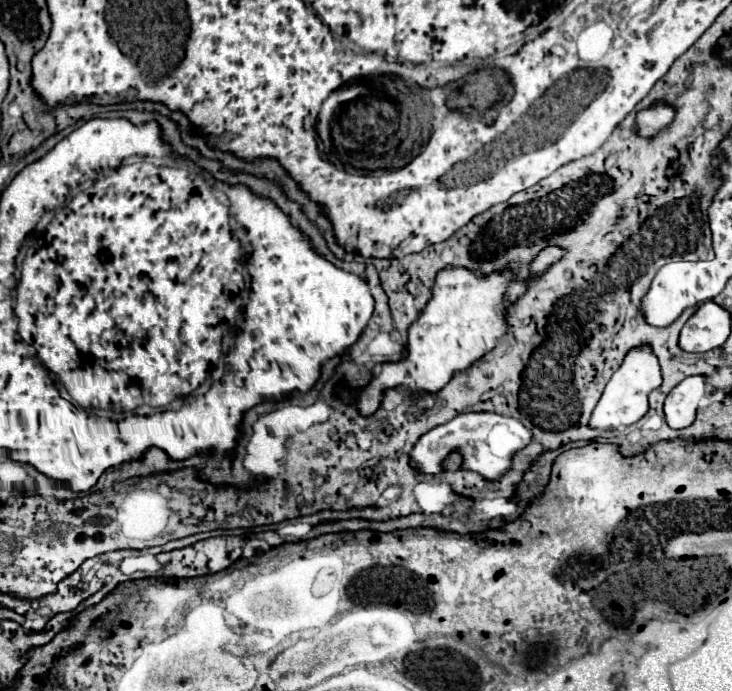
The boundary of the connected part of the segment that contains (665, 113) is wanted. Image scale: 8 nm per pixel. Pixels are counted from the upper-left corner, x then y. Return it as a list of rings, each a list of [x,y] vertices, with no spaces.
[[[656,104],[648,110],[638,112],[636,116],[636,124],[638,124],[638,132],[642,136],[654,136],[658,134],[664,126],[668,126],[674,118],[674,108],[666,106],[666,104]]]

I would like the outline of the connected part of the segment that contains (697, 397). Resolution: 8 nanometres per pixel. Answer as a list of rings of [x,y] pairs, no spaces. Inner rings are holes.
[[[688,376],[664,400],[664,418],[670,428],[682,430],[696,418],[698,404],[706,394],[704,376]]]

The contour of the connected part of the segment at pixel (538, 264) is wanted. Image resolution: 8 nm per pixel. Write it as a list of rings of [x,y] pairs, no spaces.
[[[556,246],[544,248],[544,250],[536,256],[536,260],[530,264],[530,272],[532,272],[534,276],[540,276],[550,264],[554,264],[556,260],[560,260],[562,254],[564,254],[564,250],[562,250],[562,248],[556,248]]]

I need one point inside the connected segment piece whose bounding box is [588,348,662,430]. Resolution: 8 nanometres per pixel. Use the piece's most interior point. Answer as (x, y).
(625, 400)

